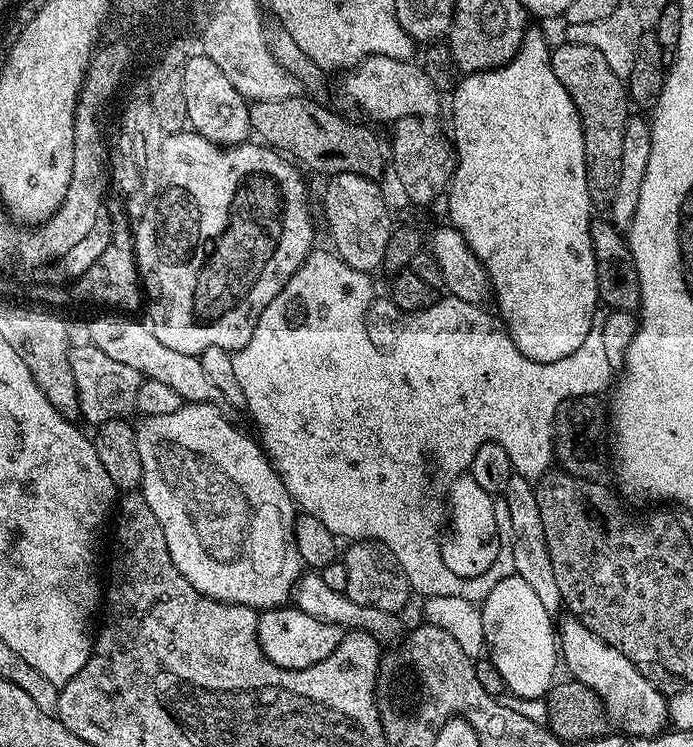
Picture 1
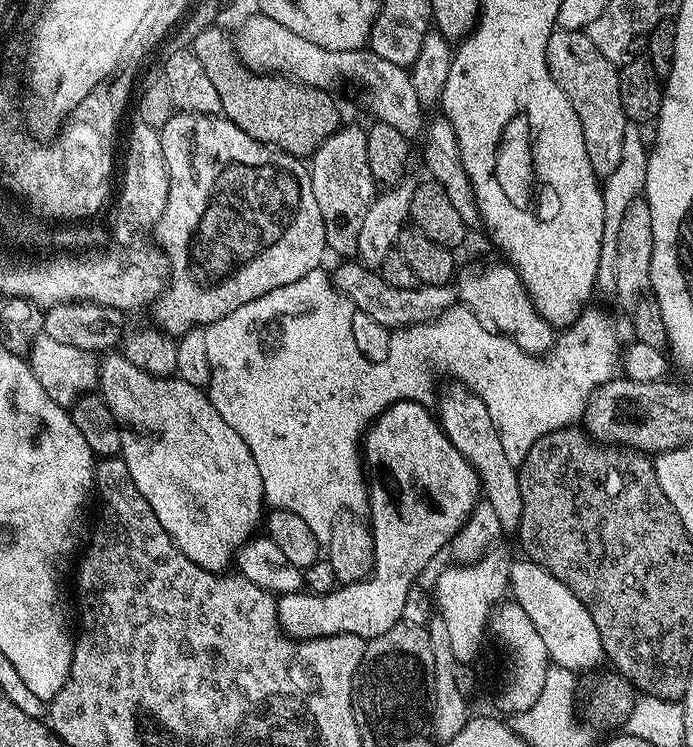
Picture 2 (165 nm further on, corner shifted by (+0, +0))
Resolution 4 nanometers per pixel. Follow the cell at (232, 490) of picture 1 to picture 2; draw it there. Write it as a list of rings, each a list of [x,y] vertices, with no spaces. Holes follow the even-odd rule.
[[[108,354],[103,359],[99,361],[98,392],[120,424],[120,456],[126,462],[126,470],[130,470],[130,478],[134,478],[138,494],[150,502],[154,518],[162,522],[162,530],[170,534],[190,562],[211,572],[223,573],[227,569],[224,567],[233,563],[234,553],[253,539],[255,528],[259,524],[261,527],[266,516],[262,474],[258,474],[258,462],[254,462],[250,446],[214,410],[199,387],[179,378],[152,376],[122,354]]]

